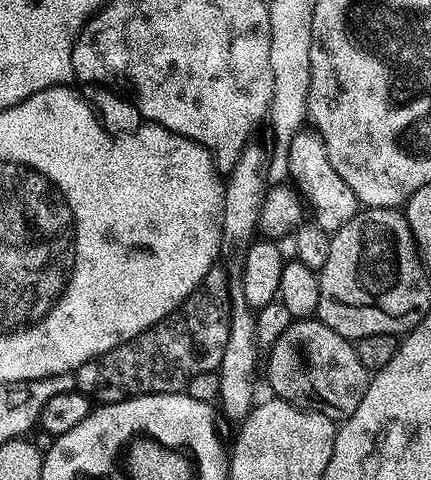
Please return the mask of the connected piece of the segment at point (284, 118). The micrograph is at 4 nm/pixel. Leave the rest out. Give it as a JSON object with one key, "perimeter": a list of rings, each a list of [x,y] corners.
{"perimeter":[[[287,24],[287,28],[275,28],[275,44],[269,42],[269,66],[273,68],[273,98],[269,109],[271,136],[275,145],[269,148],[267,178],[272,185],[288,179],[289,146],[304,127],[307,117],[307,94],[309,92],[309,50],[311,39],[307,37],[307,24]]]}

